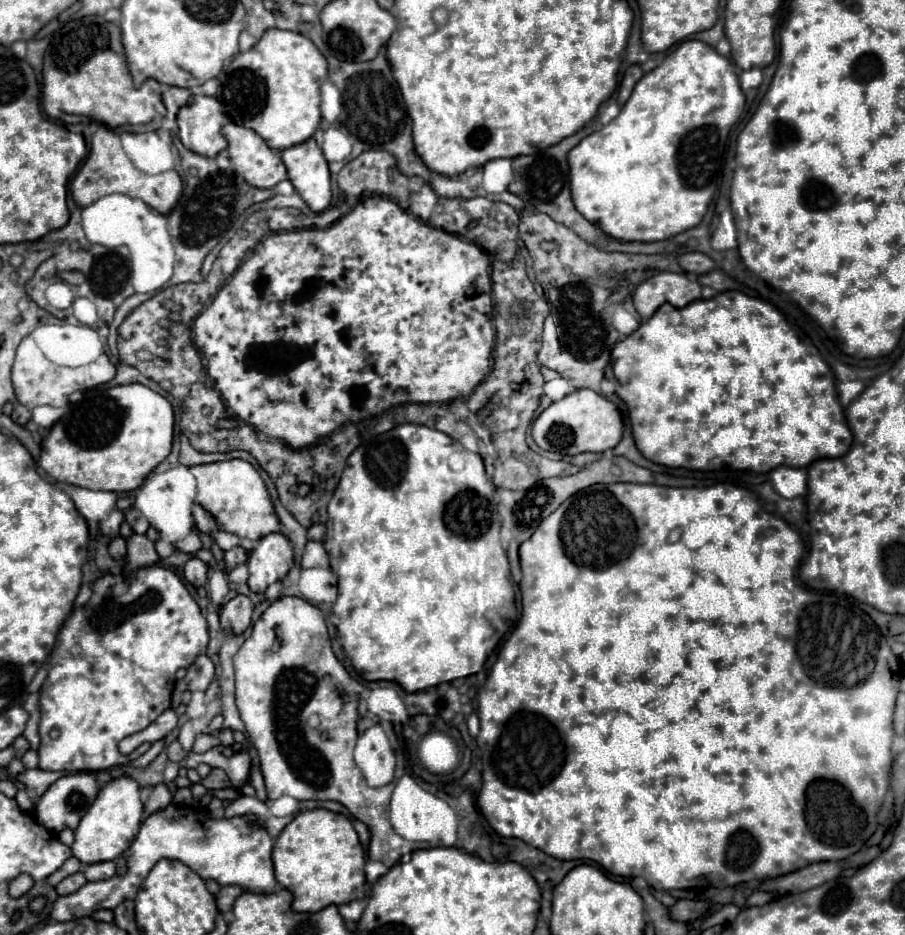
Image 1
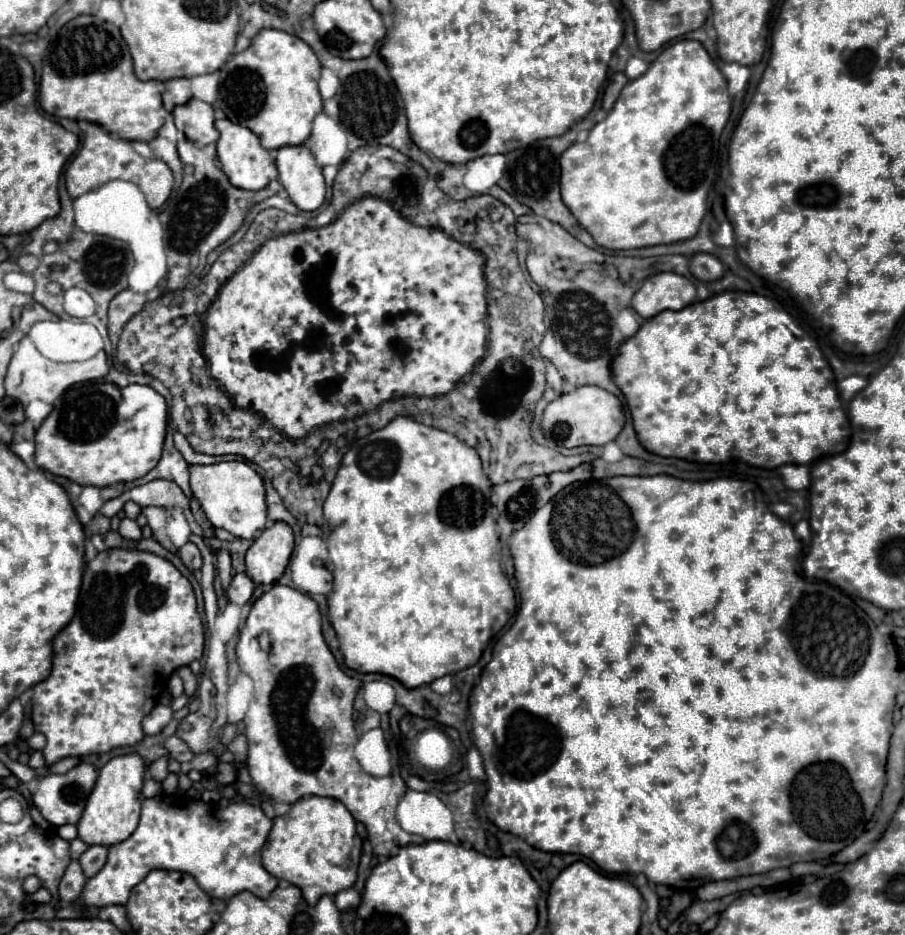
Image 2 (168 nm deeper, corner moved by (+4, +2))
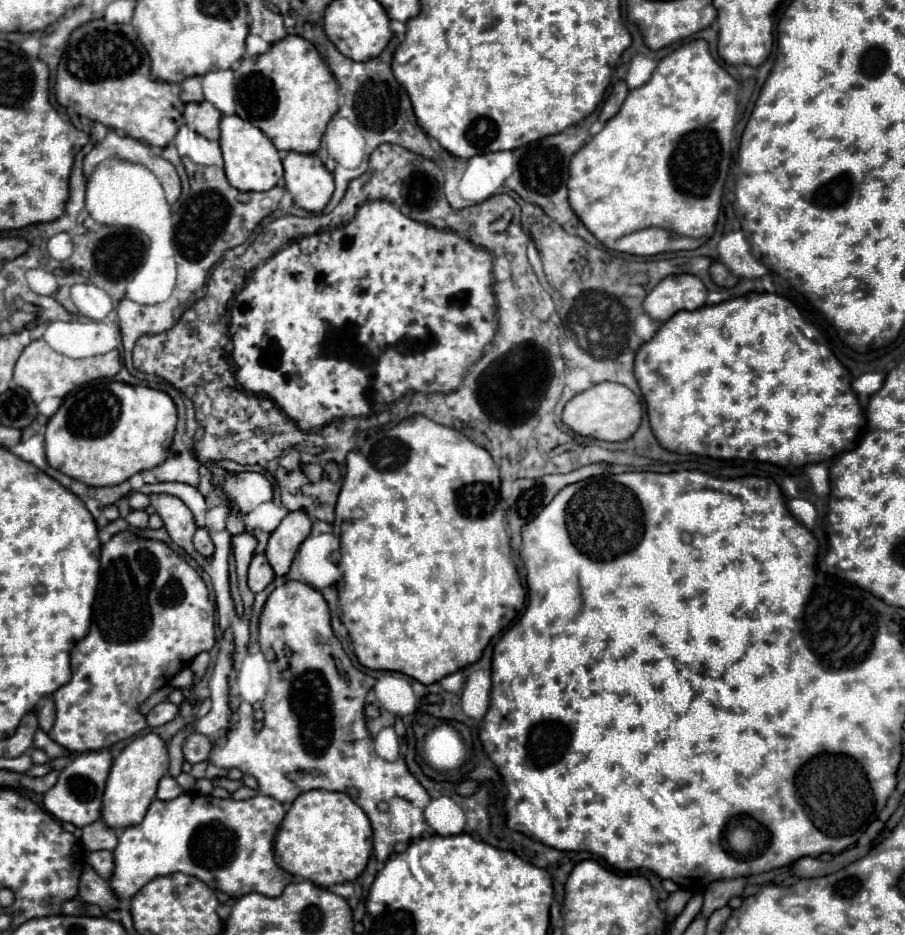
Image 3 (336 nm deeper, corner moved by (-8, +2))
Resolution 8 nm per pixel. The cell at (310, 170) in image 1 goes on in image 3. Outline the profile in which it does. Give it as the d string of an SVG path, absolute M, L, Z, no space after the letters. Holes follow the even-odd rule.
M289 152L283 160L285 188L295 204L309 212L321 212L333 196L333 174L317 154Z

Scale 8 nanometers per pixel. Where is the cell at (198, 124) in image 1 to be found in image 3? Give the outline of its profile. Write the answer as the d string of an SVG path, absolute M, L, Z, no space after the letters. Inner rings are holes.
M191 102L185 106L187 126L207 140L219 140L219 120L221 114L215 110L215 106L211 106L211 102Z

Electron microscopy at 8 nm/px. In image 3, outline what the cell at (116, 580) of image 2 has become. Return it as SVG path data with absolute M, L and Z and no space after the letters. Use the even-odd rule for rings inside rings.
M119 532L115 534L101 550L101 582L97 588L97 598L93 604L93 618L91 618L91 628L89 634L79 640L73 650L71 650L71 680L61 686L59 690L55 690L51 694L53 702L55 702L55 724L49 732L49 736L61 744L65 750L69 752L87 752L87 750L101 750L107 746L113 746L117 742L123 742L127 738L133 738L135 734L143 732L147 728L145 716L139 712L139 706L159 688L163 688L179 670L187 668L191 664L191 660L201 654L201 652L209 652L215 644L215 606L209 602L209 594L207 594L207 586L201 580L201 576L185 562L185 558L181 558L177 552L173 552L169 546L165 546L159 540L145 540L145 538L137 538L131 532Z

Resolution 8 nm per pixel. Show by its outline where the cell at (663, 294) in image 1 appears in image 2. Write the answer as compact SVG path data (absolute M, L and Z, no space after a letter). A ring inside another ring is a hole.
M661 272L643 282L631 300L641 318L653 318L663 310L681 310L697 300L695 286L675 272Z

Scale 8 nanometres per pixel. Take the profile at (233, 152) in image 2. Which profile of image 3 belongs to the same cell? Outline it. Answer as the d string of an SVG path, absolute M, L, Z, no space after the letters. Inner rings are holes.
M223 116L220 121L219 144L221 150L223 150L227 180L237 190L265 192L265 190L271 190L279 182L279 178L283 176L283 164L281 164L281 158L279 158L277 148L251 122L241 120L239 116Z

